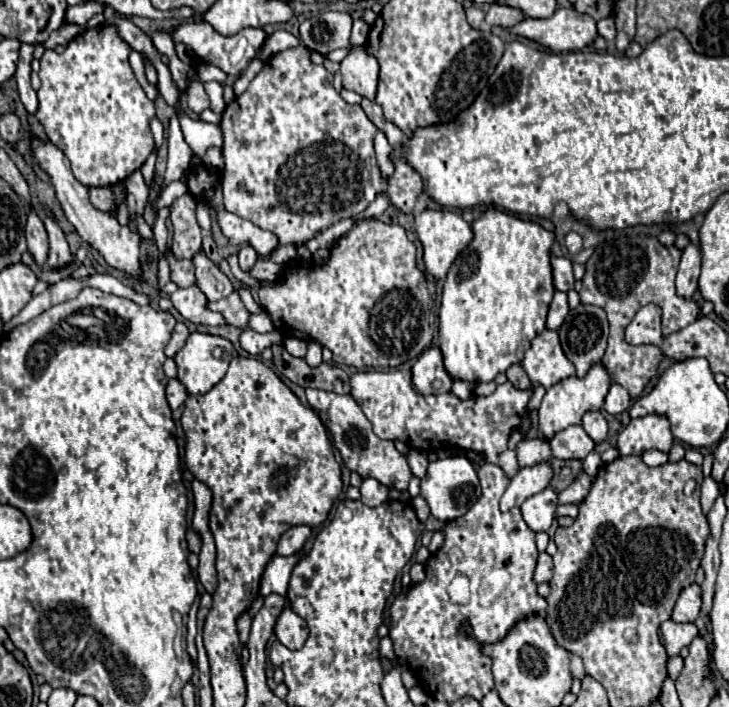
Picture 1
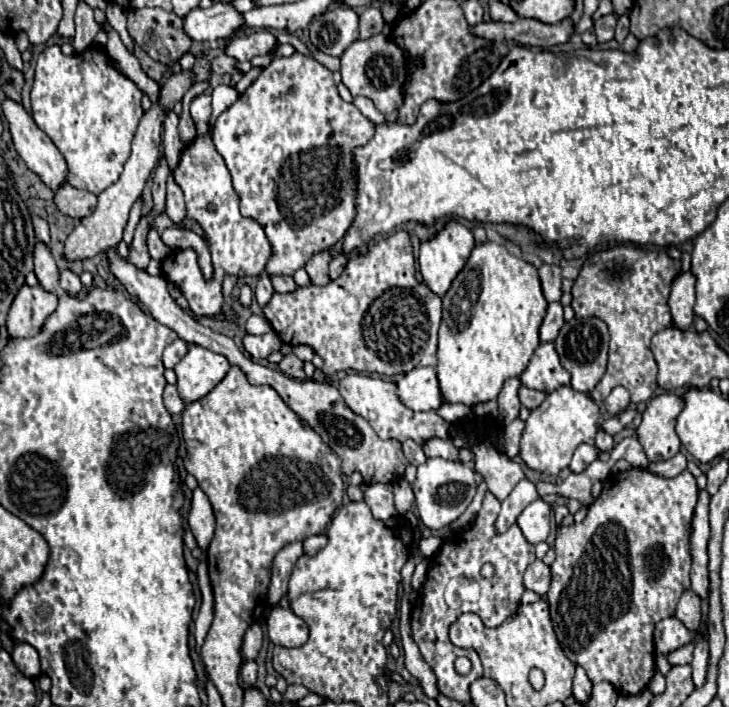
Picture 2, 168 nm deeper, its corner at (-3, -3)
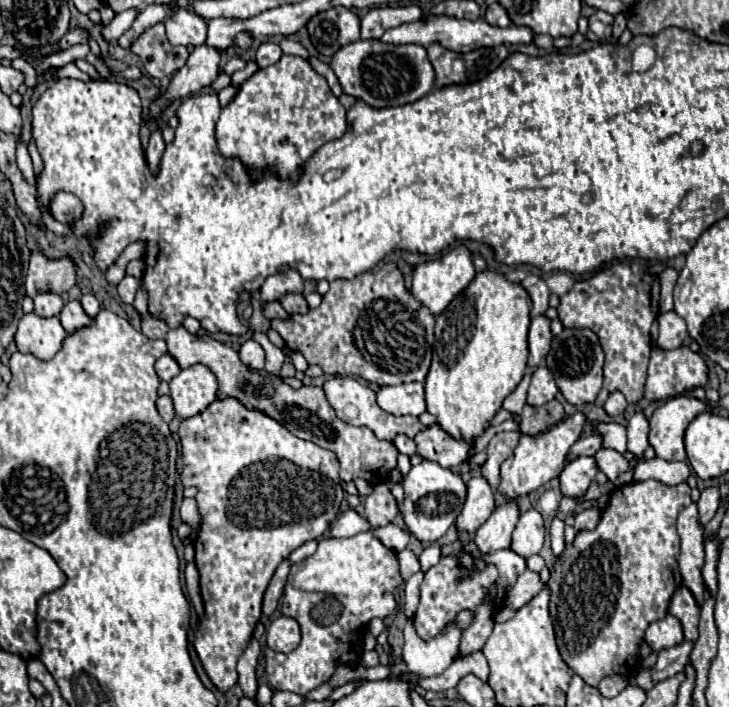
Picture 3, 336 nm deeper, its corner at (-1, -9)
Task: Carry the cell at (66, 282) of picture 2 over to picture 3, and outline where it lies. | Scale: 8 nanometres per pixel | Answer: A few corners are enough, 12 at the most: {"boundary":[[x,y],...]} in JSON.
{"boundary":[[69,300],[59,314],[65,330],[87,326],[91,318],[79,300]]}

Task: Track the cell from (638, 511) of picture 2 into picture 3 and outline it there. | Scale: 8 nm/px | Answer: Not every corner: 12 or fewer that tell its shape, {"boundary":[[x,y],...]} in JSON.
{"boundary":[[687,482],[615,488],[547,582],[565,664],[631,680],[683,584]]}

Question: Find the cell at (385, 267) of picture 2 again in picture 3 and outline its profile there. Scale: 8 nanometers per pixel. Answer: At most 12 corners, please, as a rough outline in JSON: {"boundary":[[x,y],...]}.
{"boundary":[[395,262],[271,320],[327,376],[425,380],[435,316]]}

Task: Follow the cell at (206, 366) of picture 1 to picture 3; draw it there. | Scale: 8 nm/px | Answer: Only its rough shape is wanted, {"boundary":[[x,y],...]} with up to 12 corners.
{"boundary":[[205,364],[183,368],[171,382],[179,418],[217,398],[217,376]]}

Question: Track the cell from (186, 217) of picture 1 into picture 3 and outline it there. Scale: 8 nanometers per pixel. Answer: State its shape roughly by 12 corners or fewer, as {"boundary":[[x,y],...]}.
{"boundary":[[161,130],[151,134],[147,162],[153,176],[159,174],[165,142]]}

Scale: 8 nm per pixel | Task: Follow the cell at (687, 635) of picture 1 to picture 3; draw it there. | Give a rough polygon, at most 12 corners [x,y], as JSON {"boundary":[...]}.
{"boundary":[[667,614],[645,632],[653,652],[683,642],[681,622]]}

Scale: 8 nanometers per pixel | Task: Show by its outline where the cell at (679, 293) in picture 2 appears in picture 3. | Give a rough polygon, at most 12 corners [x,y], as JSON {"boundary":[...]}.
{"boundary":[[675,312],[657,318],[657,346],[673,350],[687,338],[687,324]]}

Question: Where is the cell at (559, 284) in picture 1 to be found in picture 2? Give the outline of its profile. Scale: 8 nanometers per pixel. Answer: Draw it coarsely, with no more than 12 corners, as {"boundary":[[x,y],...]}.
{"boundary":[[543,264],[539,280],[547,302],[561,298],[561,268]]}

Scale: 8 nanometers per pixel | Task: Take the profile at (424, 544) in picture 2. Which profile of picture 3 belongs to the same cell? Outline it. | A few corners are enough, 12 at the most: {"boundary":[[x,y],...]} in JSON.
{"boundary":[[427,546],[419,556],[421,570],[427,572],[441,558],[439,546]]}

